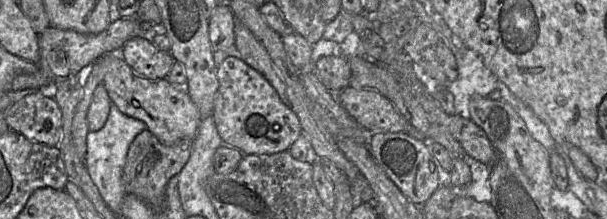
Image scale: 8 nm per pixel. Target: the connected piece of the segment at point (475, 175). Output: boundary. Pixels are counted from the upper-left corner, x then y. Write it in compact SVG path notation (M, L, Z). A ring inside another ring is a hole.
M463 155L463 158L470 167L471 180L466 185L453 187L454 194L459 197L472 198L478 202L490 202L489 165L466 155Z

